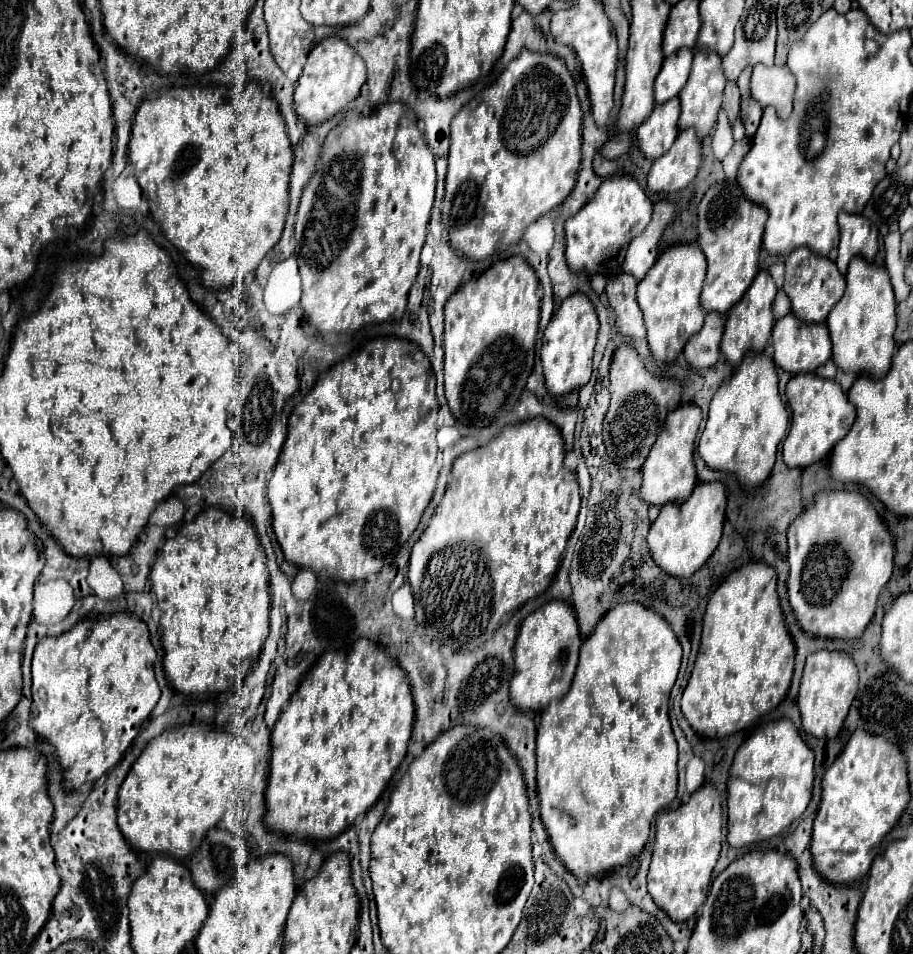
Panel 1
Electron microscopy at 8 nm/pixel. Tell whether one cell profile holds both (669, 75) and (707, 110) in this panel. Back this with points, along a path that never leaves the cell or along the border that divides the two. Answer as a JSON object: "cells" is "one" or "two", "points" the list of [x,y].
{"cells":"two","points":[[678,97],[679,93],[683,90],[685,83],[687,83],[687,79],[689,78],[692,69],[694,50]]}

